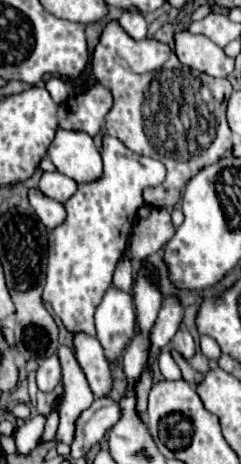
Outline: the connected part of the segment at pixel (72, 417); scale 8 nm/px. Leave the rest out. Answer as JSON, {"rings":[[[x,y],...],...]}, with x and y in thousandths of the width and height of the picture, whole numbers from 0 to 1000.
{"rings":[[[249,746],[241,767],[266,806],[266,858],[249,871],[249,918],[232,931],[232,948],[290,957],[307,944],[315,901],[390,866],[390,849],[307,772],[307,759],[274,746]]]}

